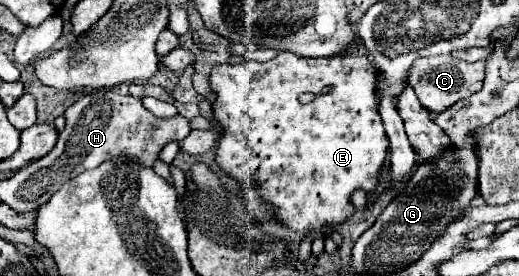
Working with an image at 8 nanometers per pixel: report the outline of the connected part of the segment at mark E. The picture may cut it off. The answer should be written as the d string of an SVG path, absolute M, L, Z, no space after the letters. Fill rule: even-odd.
M358 40L352 48L346 48L340 54L334 54L330 58L298 58L292 52L278 52L276 58L268 60L268 62L242 62L242 64L220 64L214 66L212 74L210 74L210 90L214 92L214 104L212 104L212 112L214 112L214 120L218 122L218 126L222 128L220 140L218 140L218 150L216 150L216 164L232 178L242 180L244 184L244 192L246 198L248 192L252 188L260 188L262 200L268 202L272 208L276 208L274 220L292 228L294 232L300 232L306 240L314 242L316 238L328 238L330 228L346 222L348 218L354 216L356 208L350 202L350 196L354 190L364 190L366 194L372 194L376 190L376 182L382 174L382 166L384 166L384 158L388 152L388 140L386 140L386 132L382 128L382 118L378 116L378 100L374 96L374 80L378 80L376 72L374 72L374 64L370 60L370 54L366 50L366 46L362 44L362 40ZM304 92L312 92L316 94L316 100L310 104L300 104L298 96Z

